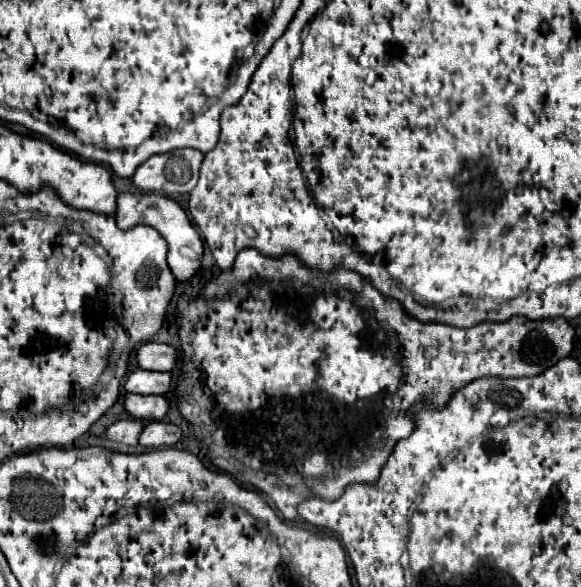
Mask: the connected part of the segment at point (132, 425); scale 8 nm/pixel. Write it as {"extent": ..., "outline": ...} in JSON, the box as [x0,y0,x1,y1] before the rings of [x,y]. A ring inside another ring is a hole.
{"extent":[107,418,145,446],"outline":[[[135,418],[119,420],[107,428],[107,438],[113,442],[127,444],[127,446],[137,446],[143,428],[145,428],[145,424],[141,420],[135,420]]]}

